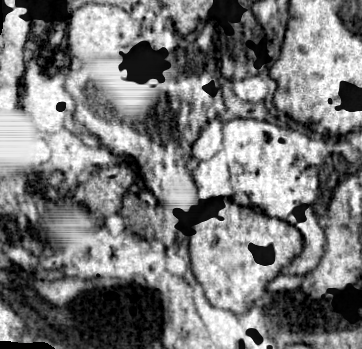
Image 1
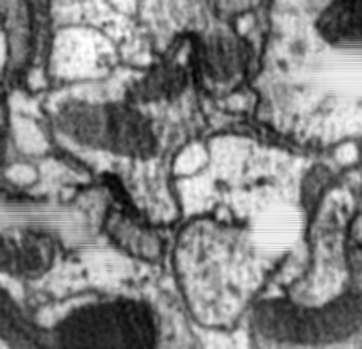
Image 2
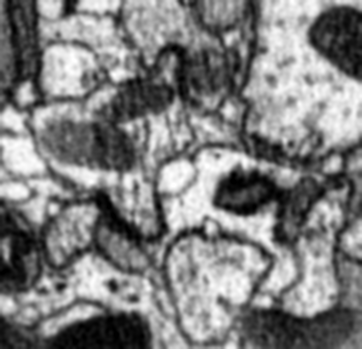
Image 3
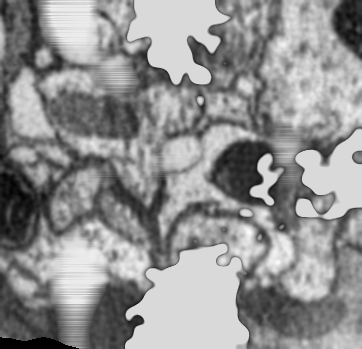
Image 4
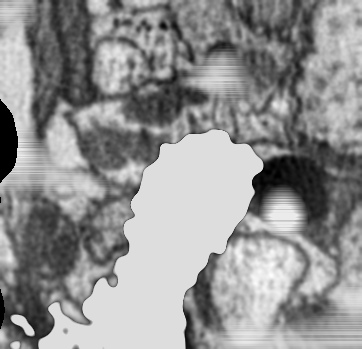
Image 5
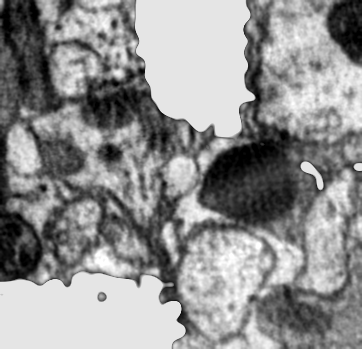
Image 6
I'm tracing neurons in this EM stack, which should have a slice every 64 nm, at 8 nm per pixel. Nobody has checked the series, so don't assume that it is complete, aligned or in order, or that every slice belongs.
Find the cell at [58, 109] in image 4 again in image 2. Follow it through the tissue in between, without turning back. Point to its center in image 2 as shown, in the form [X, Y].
[102, 124]

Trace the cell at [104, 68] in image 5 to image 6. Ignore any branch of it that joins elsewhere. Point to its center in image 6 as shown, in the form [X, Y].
[69, 78]

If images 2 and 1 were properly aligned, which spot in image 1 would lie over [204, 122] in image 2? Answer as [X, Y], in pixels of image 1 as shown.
[223, 106]

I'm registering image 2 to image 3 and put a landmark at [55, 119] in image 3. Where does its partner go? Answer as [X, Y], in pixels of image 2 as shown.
[68, 103]

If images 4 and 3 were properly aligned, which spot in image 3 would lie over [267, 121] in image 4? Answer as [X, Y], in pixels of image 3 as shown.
[257, 140]

